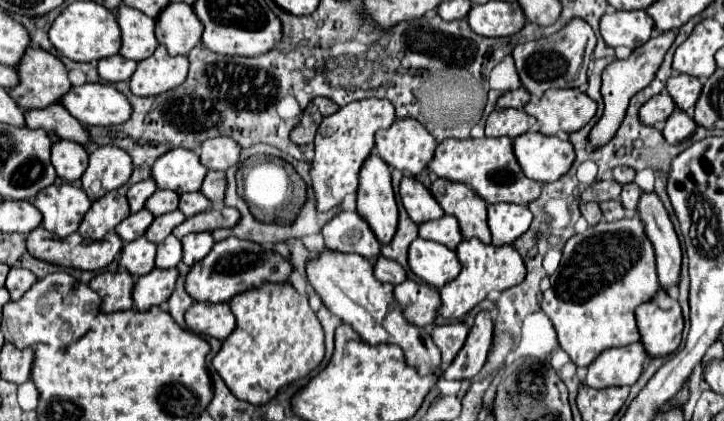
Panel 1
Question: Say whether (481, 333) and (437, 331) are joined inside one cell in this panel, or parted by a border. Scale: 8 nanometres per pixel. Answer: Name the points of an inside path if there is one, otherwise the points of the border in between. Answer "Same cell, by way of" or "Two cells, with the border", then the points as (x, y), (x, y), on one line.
Two cells, with the border (443, 371), (450, 367), (458, 352), (464, 347), (471, 328)

